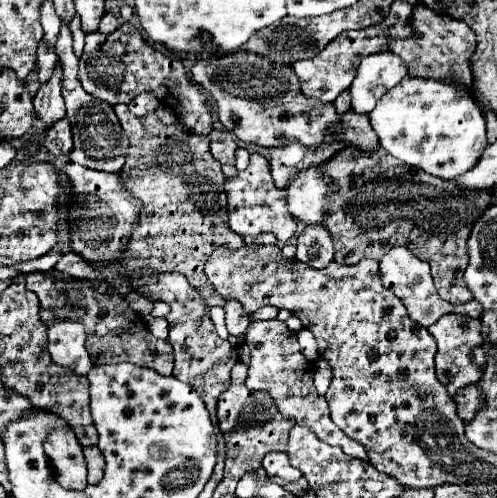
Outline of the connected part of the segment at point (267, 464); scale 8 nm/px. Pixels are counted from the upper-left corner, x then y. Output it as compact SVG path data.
M269 452L269 454L265 454L263 468L267 470L269 476L279 476L279 478L283 478L287 482L295 482L295 480L301 478L301 470L293 468L289 464L289 460L287 460L287 454L283 454L283 452Z

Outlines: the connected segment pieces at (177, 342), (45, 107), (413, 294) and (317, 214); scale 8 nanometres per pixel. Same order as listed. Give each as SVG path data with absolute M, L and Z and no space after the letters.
M137 272L135 284L145 292L147 296L155 296L157 300L163 300L171 306L171 312L167 314L169 322L169 342L175 352L175 370L173 376L177 376L181 382L191 384L199 396L205 396L205 392L225 392L231 382L231 368L237 364L237 348L217 336L215 324L209 318L209 306L199 298L199 292L181 276L181 274L153 274L153 272Z
M57 62L51 78L39 86L39 90L33 98L37 116L45 122L45 126L51 126L65 116L65 104L61 98L61 74L63 74L63 68Z
M393 248L393 250L389 250L385 256L383 256L383 260L379 262L379 276L381 276L381 280L383 280L383 286L387 288L387 290L391 290L401 302L403 302L403 306L407 308L407 314L409 314L409 318L413 318L417 324L421 324L421 326L431 326L431 324L435 324L441 316L445 316L445 314L467 314L467 316L471 316L471 318L479 318L481 316L481 304L477 304L475 300L471 300L471 302L465 302L465 304L451 304L451 302L447 302L447 300L443 300L439 294L437 294L437 290L435 290L435 286L433 286L433 278L431 278L431 272L429 272L429 264L427 262L423 262L423 260L419 260L411 250L407 250L407 248Z
M309 168L293 178L287 186L289 212L303 220L305 224L319 224L325 214L325 194L329 192L329 182L321 178L317 168Z

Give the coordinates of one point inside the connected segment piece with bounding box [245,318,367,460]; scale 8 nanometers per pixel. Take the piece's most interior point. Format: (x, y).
(276, 361)

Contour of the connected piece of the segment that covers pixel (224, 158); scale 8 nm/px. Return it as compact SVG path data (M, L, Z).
M225 136L223 140L211 140L211 154L221 164L233 164L235 162L235 140L231 136Z

